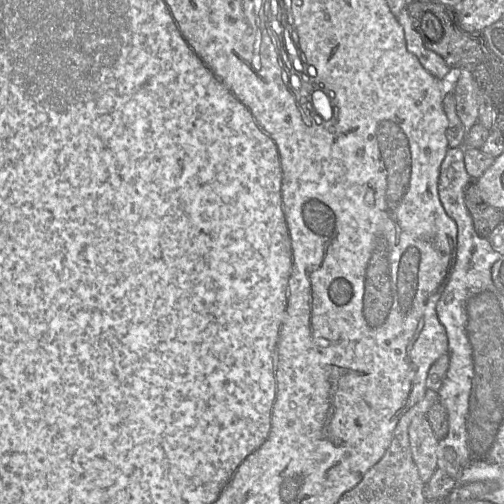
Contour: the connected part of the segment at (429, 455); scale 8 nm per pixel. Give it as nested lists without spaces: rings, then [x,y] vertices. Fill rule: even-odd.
[[[426,414],[415,416],[409,426],[409,440],[413,460],[419,475],[427,483],[437,469],[437,448],[435,436]]]

